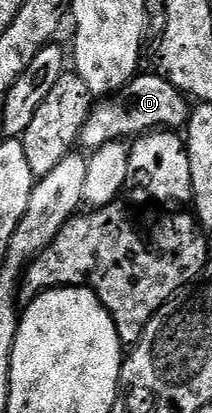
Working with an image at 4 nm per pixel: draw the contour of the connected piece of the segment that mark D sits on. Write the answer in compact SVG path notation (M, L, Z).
M161 74L155 76L135 75L130 83L113 93L112 98L102 98L91 107L82 127L81 147L93 150L112 140L125 141L126 136L137 138L155 130L182 130L187 127L192 111L191 101L172 82Z

